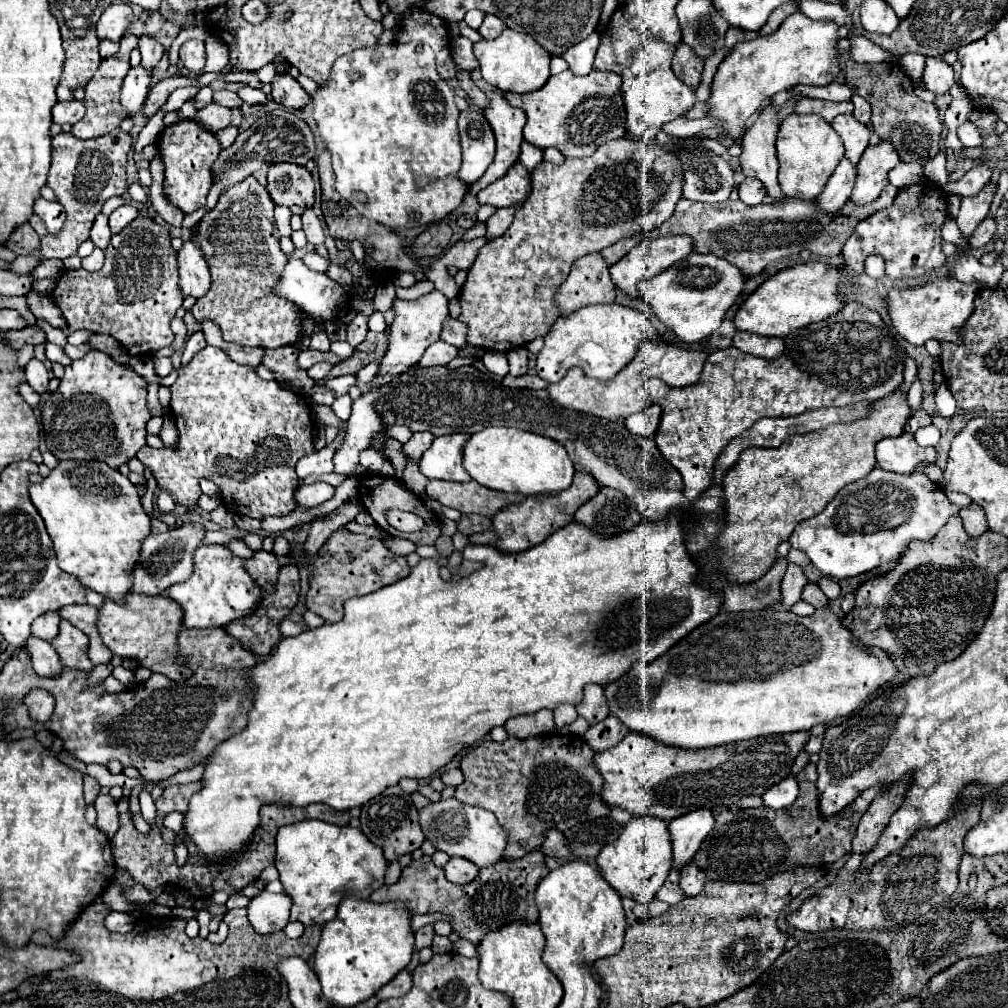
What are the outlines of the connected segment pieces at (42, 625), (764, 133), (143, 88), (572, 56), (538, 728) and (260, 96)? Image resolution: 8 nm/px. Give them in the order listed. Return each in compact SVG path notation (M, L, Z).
M58 610L56 612L46 612L46 614L42 614L42 616L38 616L34 620L34 624L32 624L32 636L50 642L58 634L58 624L60 624Z
M766 106L742 138L744 152L740 156L740 166L744 176L758 178L764 184L766 194L772 196L774 202L780 202L786 196L778 186L776 134L778 134L778 106Z
M144 66L132 68L124 78L122 106L130 112L130 116L134 116L134 112L144 104L146 94L150 90L150 78L152 78L152 72L148 72Z
M594 32L594 34L590 34L586 40L578 42L576 46L568 48L568 50L562 54L562 58L568 62L568 68L570 68L576 76L586 76L586 74L592 70L598 44L600 44L600 34Z
M540 710L540 712L530 714L530 716L510 718L504 728L510 736L526 740L526 738L532 738L532 736L538 736L538 734L552 732L554 730L554 720L552 720L550 710Z
M244 86L242 90L238 90L238 96L240 96L246 104L250 104L250 106L254 106L254 104L266 104L266 102L268 102L268 98L266 98L266 94L264 94L262 90L254 90L254 88L250 88L250 86Z

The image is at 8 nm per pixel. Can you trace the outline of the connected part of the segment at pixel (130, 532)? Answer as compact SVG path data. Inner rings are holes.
M64 460L50 472L48 478L44 478L42 484L30 486L30 498L46 522L48 534L54 542L58 566L64 572L76 576L86 588L100 592L108 600L122 602L122 598L132 590L130 574L132 568L138 564L142 538L150 534L150 518L140 504L136 486L126 476L106 466L104 462Z

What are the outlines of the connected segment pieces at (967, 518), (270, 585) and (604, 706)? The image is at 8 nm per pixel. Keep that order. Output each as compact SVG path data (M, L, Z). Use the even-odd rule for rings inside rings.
M970 504L968 508L962 508L962 510L960 510L960 518L962 518L964 530L966 530L966 534L968 534L970 538L978 538L978 536L982 536L982 534L988 530L988 526L986 526L986 516L984 516L984 512L980 510L978 504Z
M256 552L254 558L244 560L244 566L250 570L250 574L256 578L258 586L266 592L274 592L274 582L278 582L280 562L272 552Z
M588 684L584 688L584 702L576 706L578 716L586 718L588 724L596 724L602 722L610 712L608 712L608 702L604 696L604 688L598 684Z

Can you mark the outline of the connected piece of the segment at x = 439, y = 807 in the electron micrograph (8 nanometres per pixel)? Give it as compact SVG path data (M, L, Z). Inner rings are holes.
M456 798L440 800L436 804L430 804L426 810L420 810L420 824L424 830L424 836L442 852L450 856L460 856L470 862L474 862L478 868L482 866L494 866L504 856L506 848L506 830L498 824L496 816L484 808L476 808L470 804L460 804Z

